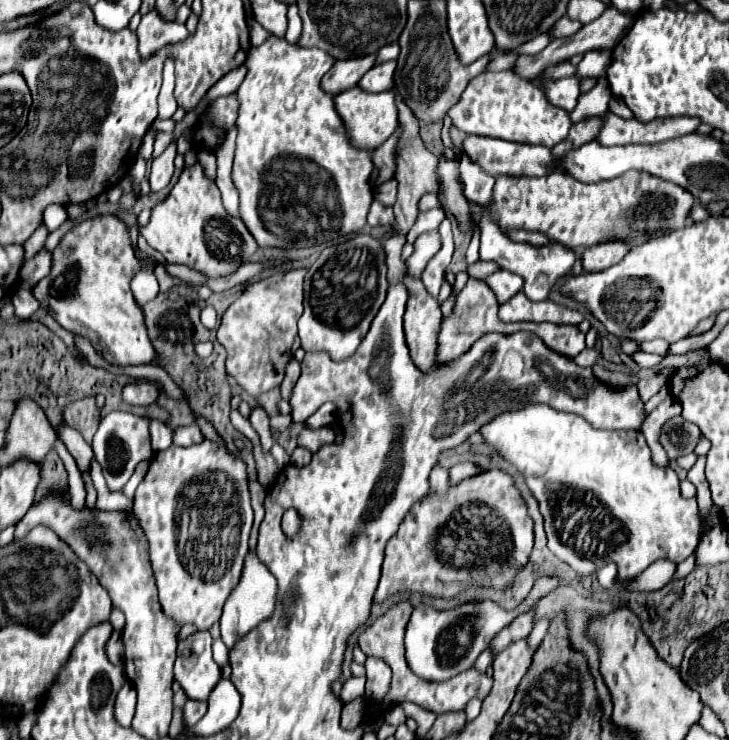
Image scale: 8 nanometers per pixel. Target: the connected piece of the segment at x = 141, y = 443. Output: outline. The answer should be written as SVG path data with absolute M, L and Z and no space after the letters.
M111 412L105 418L101 418L97 434L93 438L93 452L97 462L103 468L103 476L107 482L107 488L111 492L119 492L127 480L131 478L135 466L143 460L153 458L153 450L149 444L149 420L133 416L129 412Z

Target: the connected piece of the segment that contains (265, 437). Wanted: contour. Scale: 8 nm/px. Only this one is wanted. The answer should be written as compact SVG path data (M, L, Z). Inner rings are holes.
M255 408L253 414L249 416L249 420L251 420L251 426L257 430L257 434L259 434L259 438L261 438L263 450L269 452L271 446L273 446L273 442L275 442L273 432L271 432L271 428L269 428L269 416L267 416L261 408Z

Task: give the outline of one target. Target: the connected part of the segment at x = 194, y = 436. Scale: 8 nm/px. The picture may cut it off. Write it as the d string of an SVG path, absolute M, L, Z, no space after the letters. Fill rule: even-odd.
M187 426L187 428L177 428L173 436L173 444L177 446L193 446L203 442L203 434L197 426Z

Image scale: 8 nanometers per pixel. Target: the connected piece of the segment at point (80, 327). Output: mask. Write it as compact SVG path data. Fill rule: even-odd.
M101 214L91 220L85 220L83 224L77 224L73 230L69 230L61 238L59 246L53 250L53 256L51 256L51 272L33 288L33 296L41 302L41 306L49 314L53 314L53 318L65 330L91 338L93 346L109 364L117 364L117 366L149 364L155 354L147 336L147 328L143 324L143 312L133 300L133 294L129 288L129 282L139 268L153 270L155 264L139 262L129 242L129 228L117 216Z

